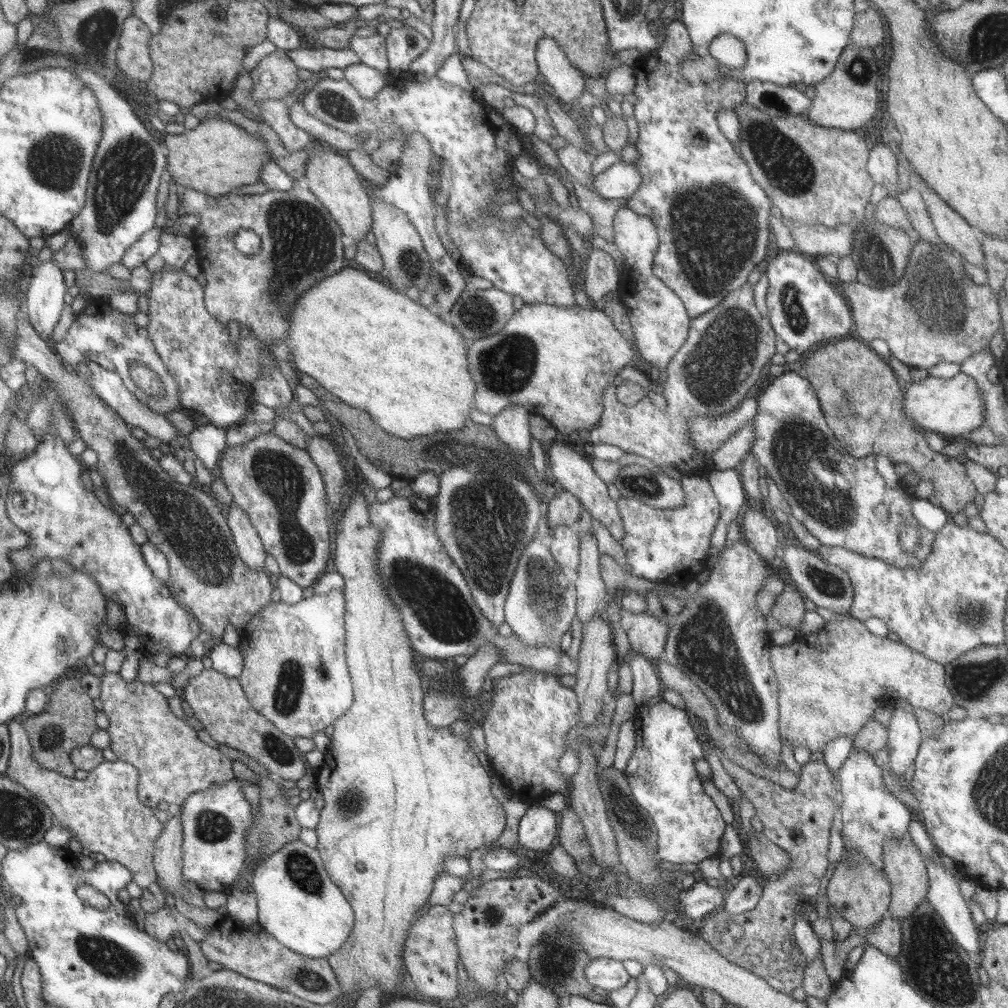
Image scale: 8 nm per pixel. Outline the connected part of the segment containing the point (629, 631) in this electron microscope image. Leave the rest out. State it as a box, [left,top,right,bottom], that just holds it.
[620,609,670,660]

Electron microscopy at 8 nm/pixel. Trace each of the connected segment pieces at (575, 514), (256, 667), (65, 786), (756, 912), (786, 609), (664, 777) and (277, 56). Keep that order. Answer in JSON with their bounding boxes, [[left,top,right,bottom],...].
[[546,488,584,530],[237,590,354,739],[5,721,164,888],[702,755,842,995],[771,585,806,636],[623,701,726,865],[249,49,303,100]]

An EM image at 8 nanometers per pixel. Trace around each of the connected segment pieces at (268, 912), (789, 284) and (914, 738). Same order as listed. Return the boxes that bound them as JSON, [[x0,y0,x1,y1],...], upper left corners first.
[[251,839,354,958],[766,251,854,357],[885,702,924,774]]

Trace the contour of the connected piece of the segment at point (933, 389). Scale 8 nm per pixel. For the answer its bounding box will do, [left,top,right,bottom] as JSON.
[903,371,985,436]

